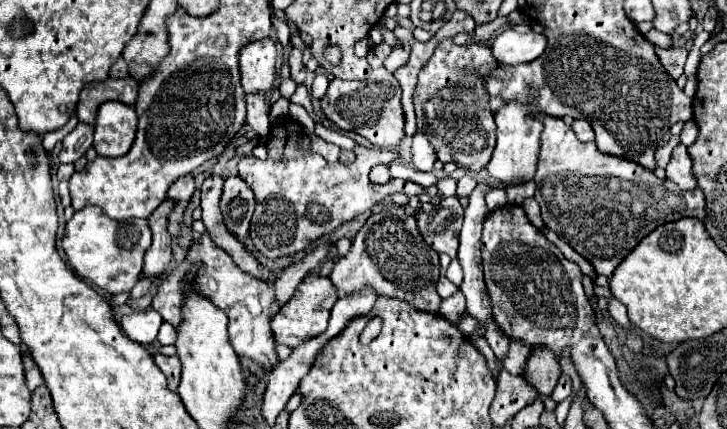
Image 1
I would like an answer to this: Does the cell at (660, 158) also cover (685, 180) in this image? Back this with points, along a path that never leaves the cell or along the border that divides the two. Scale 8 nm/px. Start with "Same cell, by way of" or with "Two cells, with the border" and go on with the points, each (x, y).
Two cells, with the border (665, 169), (665, 166), (667, 166), (668, 164), (668, 159), (670, 159), (671, 157), (673, 148), (676, 146), (676, 143), (680, 143)

